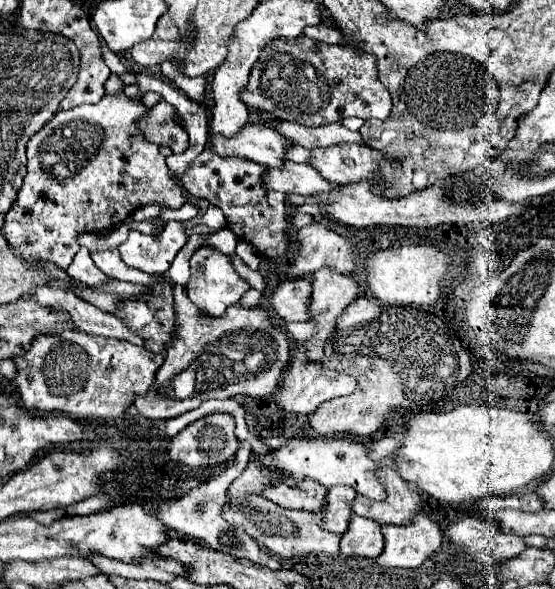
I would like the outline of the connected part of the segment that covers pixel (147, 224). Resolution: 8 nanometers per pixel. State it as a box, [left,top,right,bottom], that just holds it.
[124,217,162,234]

